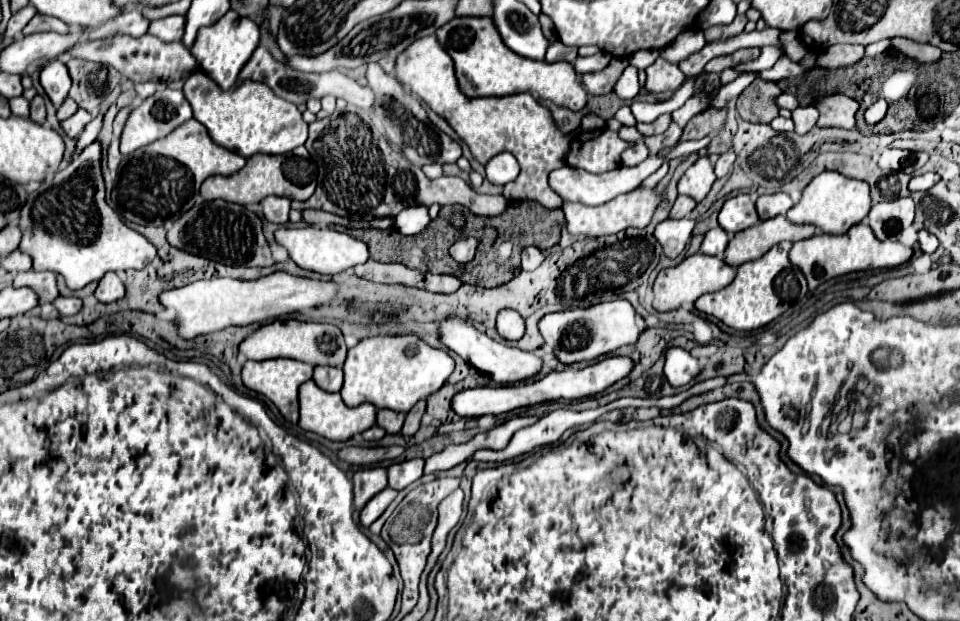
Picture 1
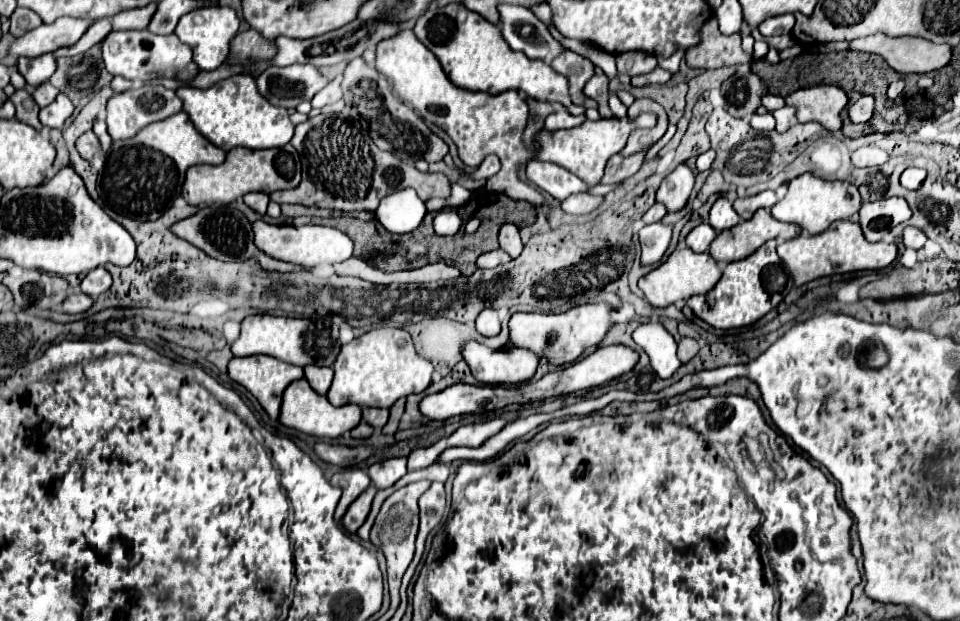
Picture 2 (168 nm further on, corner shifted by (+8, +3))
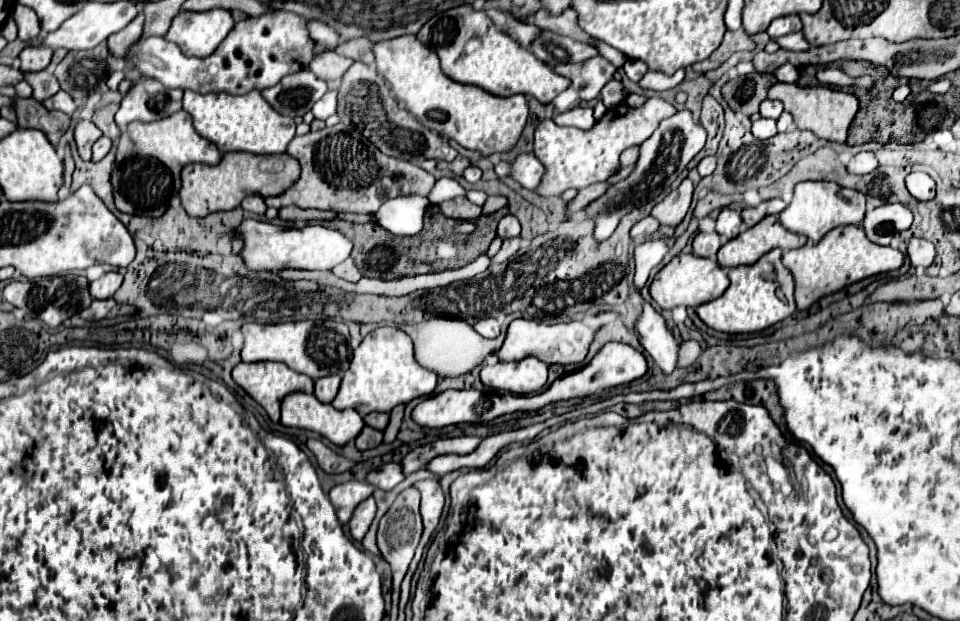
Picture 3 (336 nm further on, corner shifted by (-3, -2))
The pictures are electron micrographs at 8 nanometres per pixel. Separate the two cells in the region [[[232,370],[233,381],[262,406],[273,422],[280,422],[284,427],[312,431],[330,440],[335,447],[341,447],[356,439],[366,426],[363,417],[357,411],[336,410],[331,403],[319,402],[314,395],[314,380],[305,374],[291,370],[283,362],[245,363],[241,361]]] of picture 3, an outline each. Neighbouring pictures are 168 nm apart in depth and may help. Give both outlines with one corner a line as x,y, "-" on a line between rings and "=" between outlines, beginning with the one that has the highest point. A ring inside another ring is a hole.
243,361
232,369
233,381
235,381
257,404
260,404
268,417
275,423
280,422
280,408
284,398
293,392
305,392
314,394
314,380
291,370
283,362
259,361
245,363
=
293,392
284,398
280,408
280,423
284,427
312,431
321,437
330,440
336,447
345,446
359,436
366,426
363,417
353,409
336,410
331,403
324,404
315,398
314,394

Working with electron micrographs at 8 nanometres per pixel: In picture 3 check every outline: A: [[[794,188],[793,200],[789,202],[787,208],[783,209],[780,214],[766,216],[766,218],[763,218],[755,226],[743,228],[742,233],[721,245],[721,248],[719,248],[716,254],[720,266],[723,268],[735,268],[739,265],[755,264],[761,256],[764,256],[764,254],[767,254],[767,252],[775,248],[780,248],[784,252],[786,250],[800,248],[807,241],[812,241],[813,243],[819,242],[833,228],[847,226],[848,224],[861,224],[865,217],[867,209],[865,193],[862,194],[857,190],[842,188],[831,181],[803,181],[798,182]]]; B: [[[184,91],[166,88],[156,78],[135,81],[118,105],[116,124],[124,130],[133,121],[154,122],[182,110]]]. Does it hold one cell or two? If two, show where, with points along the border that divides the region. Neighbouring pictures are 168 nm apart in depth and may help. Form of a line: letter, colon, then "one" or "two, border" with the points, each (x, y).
A: two, border (778, 215), (777, 219), (787, 229), (794, 233), (802, 234), (808, 240)
B: one

